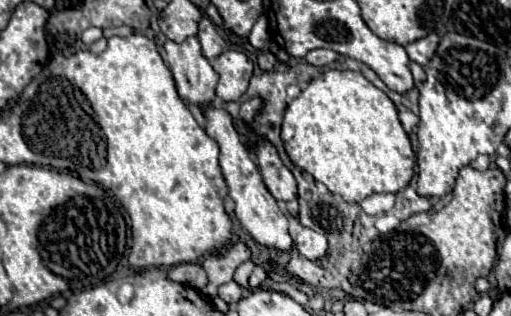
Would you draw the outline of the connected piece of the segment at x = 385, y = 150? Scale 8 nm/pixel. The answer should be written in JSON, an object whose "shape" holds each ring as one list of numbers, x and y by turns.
{"shape":[[323,69,311,80,307,81,308,87,296,99,284,103,282,115,282,145,286,147,290,161,300,167,298,173,293,173,298,193,301,193,301,189,311,190,311,181,314,180,324,183,330,193,336,193,346,201,362,203,362,199,370,195,386,195,379,193,394,193,396,197,398,191,402,191,410,183,416,157,410,139,402,129,394,103,384,91,376,89,360,71]]}

